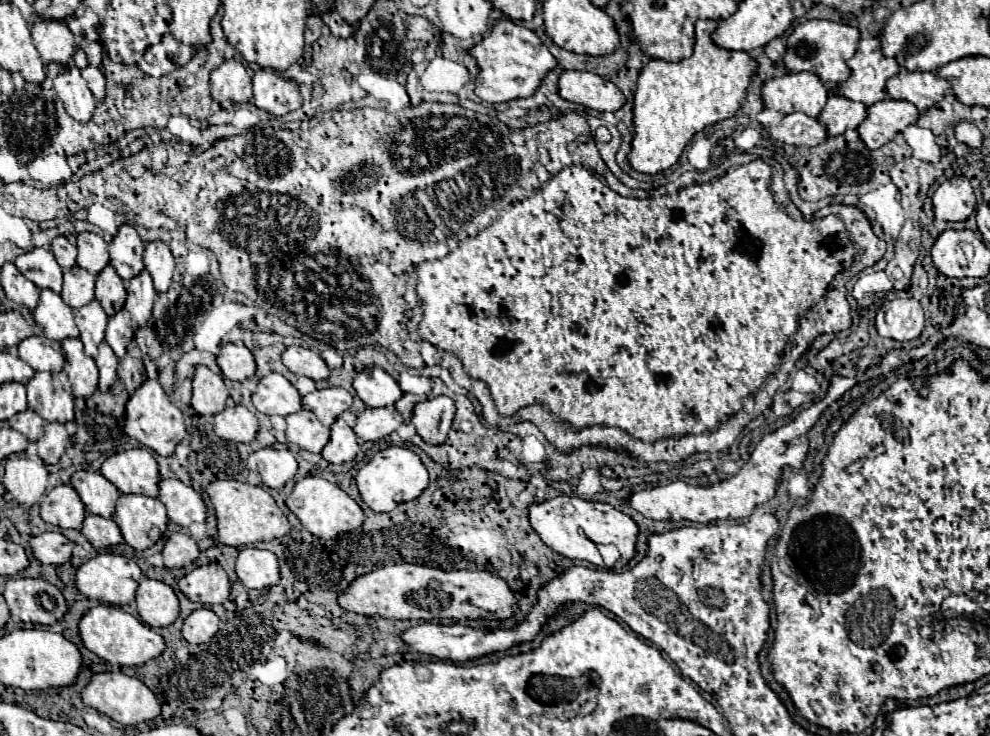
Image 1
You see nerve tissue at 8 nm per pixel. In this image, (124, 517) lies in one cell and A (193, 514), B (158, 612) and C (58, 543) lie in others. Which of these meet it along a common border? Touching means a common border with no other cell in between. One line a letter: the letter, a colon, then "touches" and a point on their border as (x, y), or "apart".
A: touches (165, 508)
B: apart
C: apart

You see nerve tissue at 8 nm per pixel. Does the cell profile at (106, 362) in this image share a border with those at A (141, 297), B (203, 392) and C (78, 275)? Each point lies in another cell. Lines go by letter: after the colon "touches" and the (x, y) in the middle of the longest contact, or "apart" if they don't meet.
A: apart
B: apart
C: apart

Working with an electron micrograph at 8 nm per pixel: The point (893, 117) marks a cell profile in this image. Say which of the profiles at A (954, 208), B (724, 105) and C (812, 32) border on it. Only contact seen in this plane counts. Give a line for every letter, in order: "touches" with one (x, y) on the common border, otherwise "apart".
A: apart
B: apart
C: apart

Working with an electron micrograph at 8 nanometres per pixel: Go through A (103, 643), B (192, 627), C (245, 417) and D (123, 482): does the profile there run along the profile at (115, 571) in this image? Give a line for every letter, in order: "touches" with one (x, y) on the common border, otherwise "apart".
A: touches (112, 604)
B: apart
C: apart
D: apart

